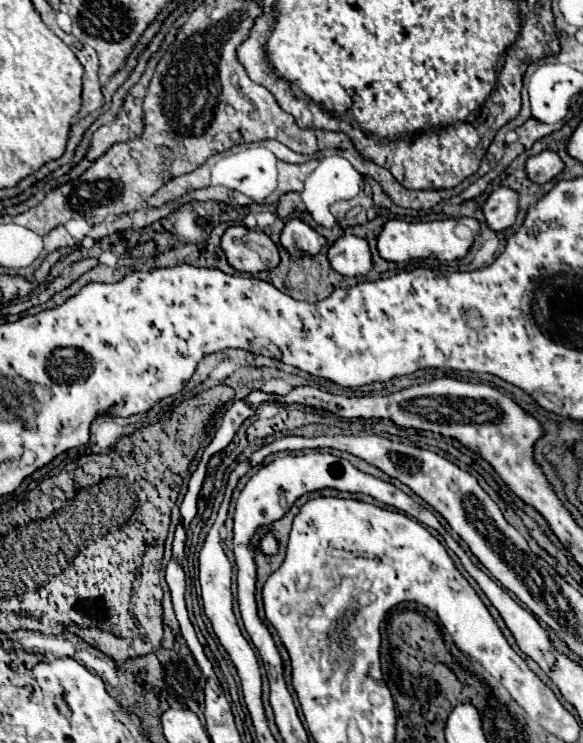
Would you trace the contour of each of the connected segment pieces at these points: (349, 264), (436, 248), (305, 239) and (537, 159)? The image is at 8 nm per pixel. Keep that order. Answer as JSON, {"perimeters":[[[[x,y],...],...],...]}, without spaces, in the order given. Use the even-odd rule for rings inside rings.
{"perimeters":[[[[341,236],[327,252],[329,264],[343,276],[359,276],[371,270],[371,250],[363,238]]],[[[445,218],[431,222],[387,220],[379,238],[377,250],[383,260],[405,262],[411,258],[437,258],[437,260],[457,260],[467,254],[475,236],[479,234],[479,224],[475,218]],[[457,228],[467,228],[469,236],[457,234]]],[[[289,220],[281,232],[281,246],[291,256],[303,256],[303,254],[317,254],[321,246],[325,244],[325,238],[319,236],[313,228],[309,228],[301,220]]],[[[541,152],[537,156],[531,156],[527,160],[527,166],[525,166],[525,172],[527,172],[527,178],[535,184],[545,184],[549,182],[551,178],[555,178],[559,172],[563,170],[563,162],[561,158],[555,154],[555,152]]]]}

